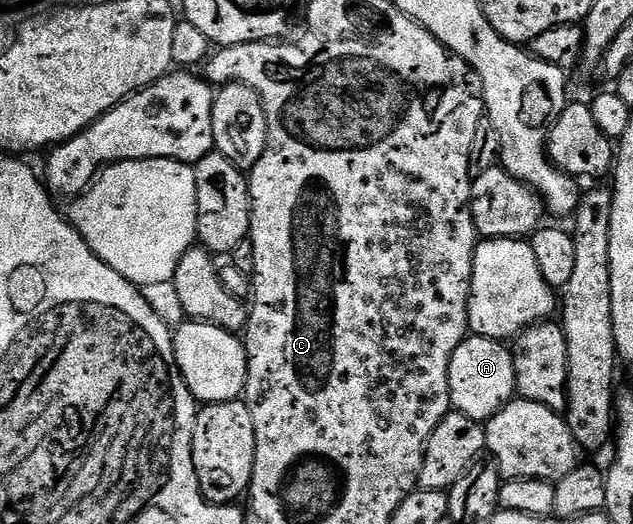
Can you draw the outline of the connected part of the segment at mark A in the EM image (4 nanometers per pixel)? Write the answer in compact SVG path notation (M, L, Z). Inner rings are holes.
M469 335L459 344L457 351L453 351L453 359L449 363L449 391L451 392L452 406L458 412L469 415L469 419L485 423L498 409L503 408L516 396L515 359L512 350L502 341Z

